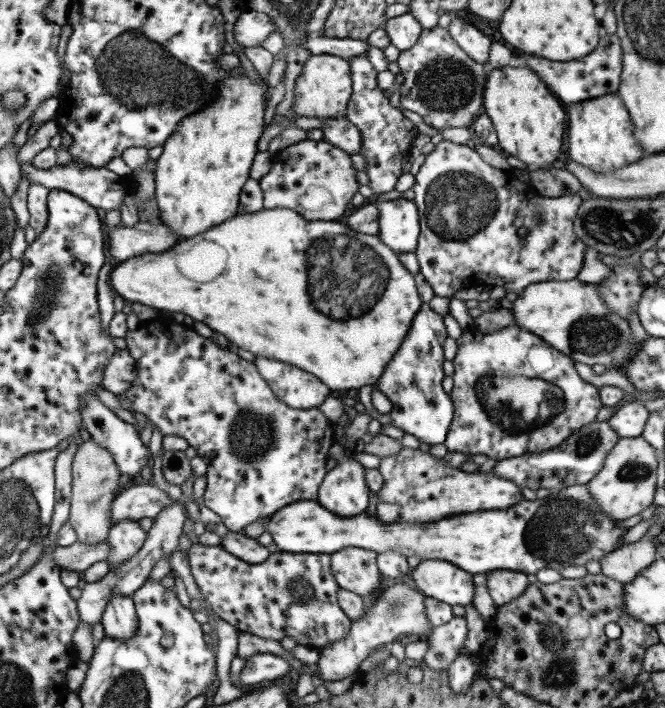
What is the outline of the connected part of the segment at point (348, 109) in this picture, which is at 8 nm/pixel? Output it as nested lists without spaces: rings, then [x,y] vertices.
[[[355,56],[347,61],[351,77],[351,94],[345,106],[345,119],[359,129],[361,135],[360,154],[366,163],[364,172],[368,177],[367,185],[374,194],[380,195],[394,190],[401,172],[401,160],[417,132],[413,121],[407,119],[401,110],[389,104],[389,98],[377,87],[377,71],[372,68],[366,56]]]

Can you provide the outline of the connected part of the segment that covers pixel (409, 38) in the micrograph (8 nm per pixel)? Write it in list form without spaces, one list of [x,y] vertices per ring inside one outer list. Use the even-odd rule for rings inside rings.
[[[409,12],[385,20],[382,28],[389,37],[389,43],[400,52],[411,48],[422,31],[417,19]]]

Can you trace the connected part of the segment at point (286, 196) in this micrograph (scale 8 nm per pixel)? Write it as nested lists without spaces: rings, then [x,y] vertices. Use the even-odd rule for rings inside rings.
[[[307,138],[273,153],[270,169],[258,180],[262,205],[267,210],[281,207],[293,210],[307,220],[341,220],[348,213],[345,206],[359,188],[349,156],[349,153],[323,139]]]

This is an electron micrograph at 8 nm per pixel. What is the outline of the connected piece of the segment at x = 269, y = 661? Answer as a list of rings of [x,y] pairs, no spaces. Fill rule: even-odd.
[[[254,653],[245,658],[237,683],[257,684],[257,682],[273,681],[286,675],[291,668],[287,662],[272,653]]]

